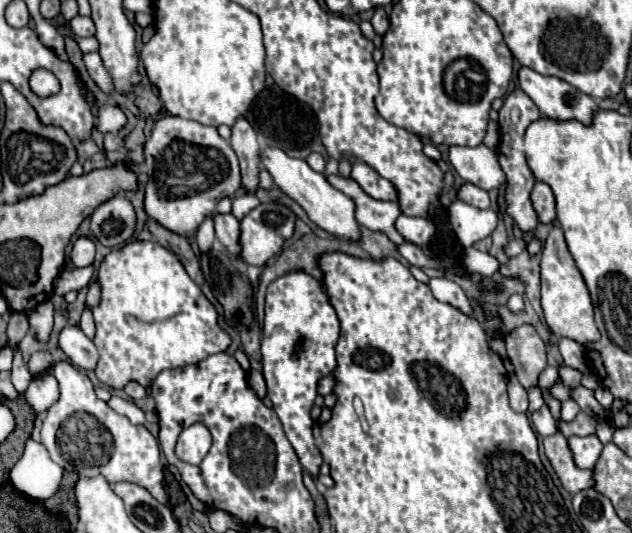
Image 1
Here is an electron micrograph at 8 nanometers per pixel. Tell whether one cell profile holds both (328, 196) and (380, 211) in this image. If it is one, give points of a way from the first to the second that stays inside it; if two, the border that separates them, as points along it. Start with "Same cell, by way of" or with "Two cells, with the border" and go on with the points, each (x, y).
Two cells, with the border (326, 176), (328, 183), (332, 187), (335, 187), (338, 191), (345, 193), (354, 200), (356, 204), (355, 216), (361, 226)

